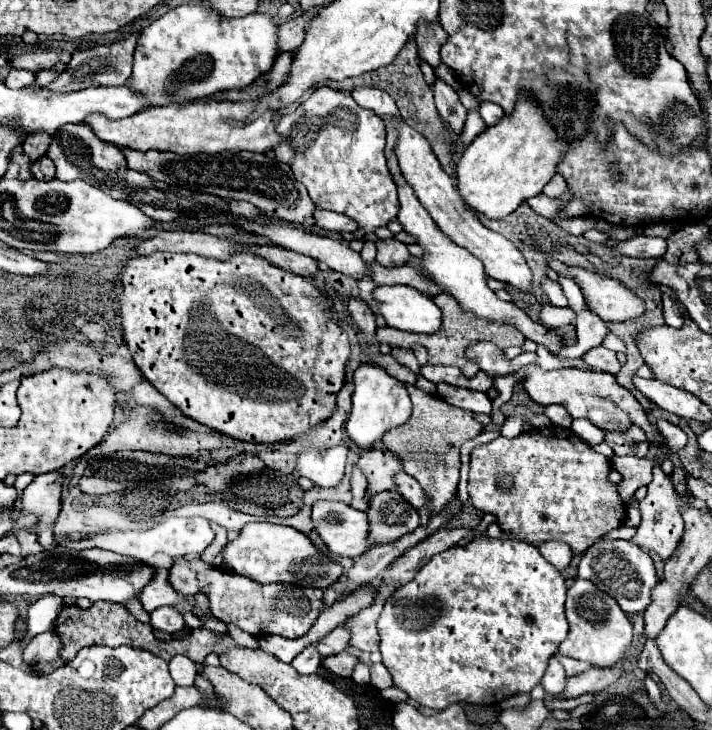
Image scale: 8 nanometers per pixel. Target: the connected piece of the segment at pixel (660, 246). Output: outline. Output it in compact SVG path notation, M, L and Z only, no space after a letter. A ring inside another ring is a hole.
M637 234L635 238L629 238L617 246L617 250L625 256L633 258L659 258L667 250L665 238L649 238L643 234Z

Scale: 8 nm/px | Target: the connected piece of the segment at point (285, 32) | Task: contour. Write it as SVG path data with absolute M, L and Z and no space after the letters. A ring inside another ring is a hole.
M313 8L311 12L301 14L297 18L291 18L285 24L279 26L279 32L277 32L279 52L293 52L293 50L297 50L301 46L303 34L305 34L305 26L307 26L307 22L311 22L311 18L315 18L317 10L321 10L321 8Z

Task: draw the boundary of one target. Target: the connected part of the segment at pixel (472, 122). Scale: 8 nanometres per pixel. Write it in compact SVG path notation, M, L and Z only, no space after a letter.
M475 110L468 112L465 126L459 135L461 139L451 147L451 152L458 153L462 147L467 146L485 129L486 125L480 115Z

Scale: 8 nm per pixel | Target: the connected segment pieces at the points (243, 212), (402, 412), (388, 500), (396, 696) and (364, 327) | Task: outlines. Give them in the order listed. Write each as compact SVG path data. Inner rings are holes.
M231 200L227 210L231 210L231 214L235 216L245 216L245 218L255 218L255 216L261 216L259 210L255 210L255 206L247 204L247 202L237 202L237 200Z
M361 364L355 370L355 392L353 392L353 408L347 420L347 434L357 446L371 448L377 440L383 438L387 430L401 426L409 416L411 416L411 400L403 382L389 376L381 366Z
M395 490L375 494L367 510L373 544L389 544L419 526L417 510Z
M391 686L391 688L387 688L387 690L381 690L381 696L383 698L387 698L387 700L391 700L391 702L407 702L407 694L403 692L403 690L399 690L397 686Z
M351 298L351 300L349 300L349 312L351 312L353 324L355 324L367 338L373 338L373 336L375 336L375 330L377 330L373 310L371 310L361 298Z

